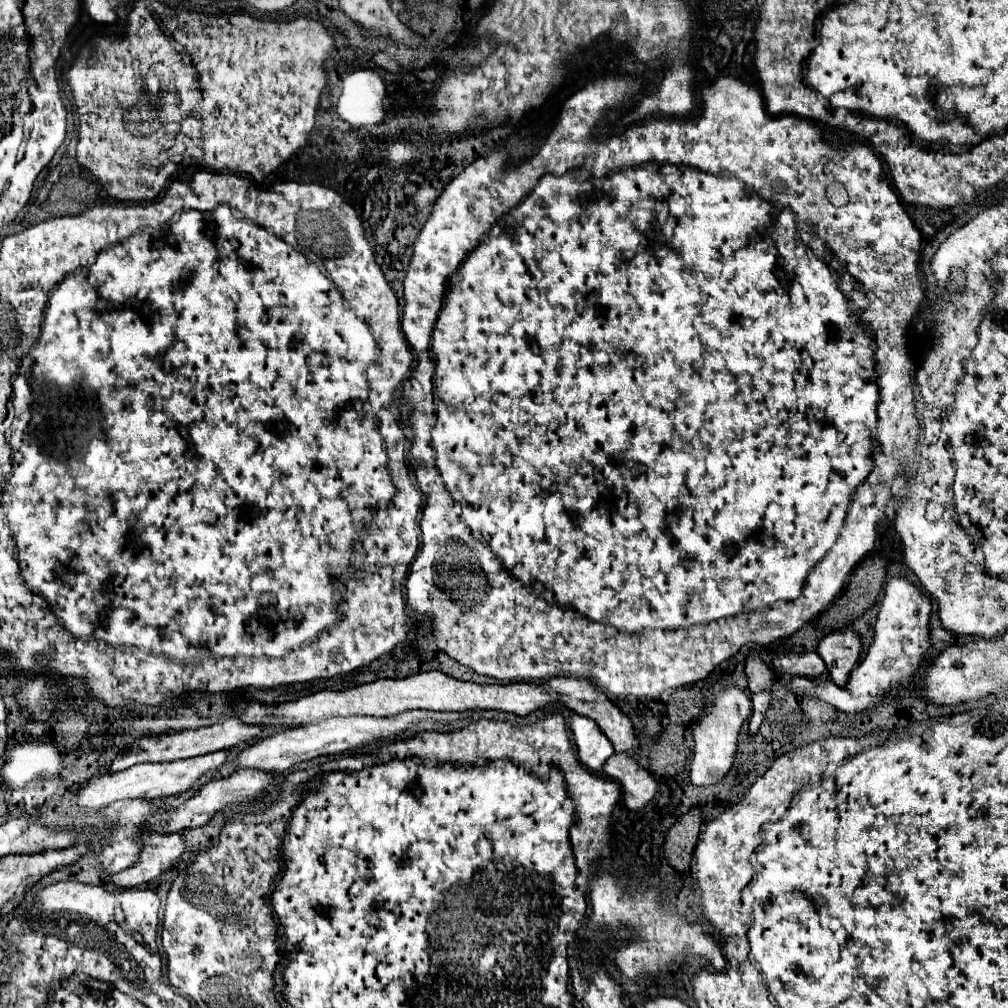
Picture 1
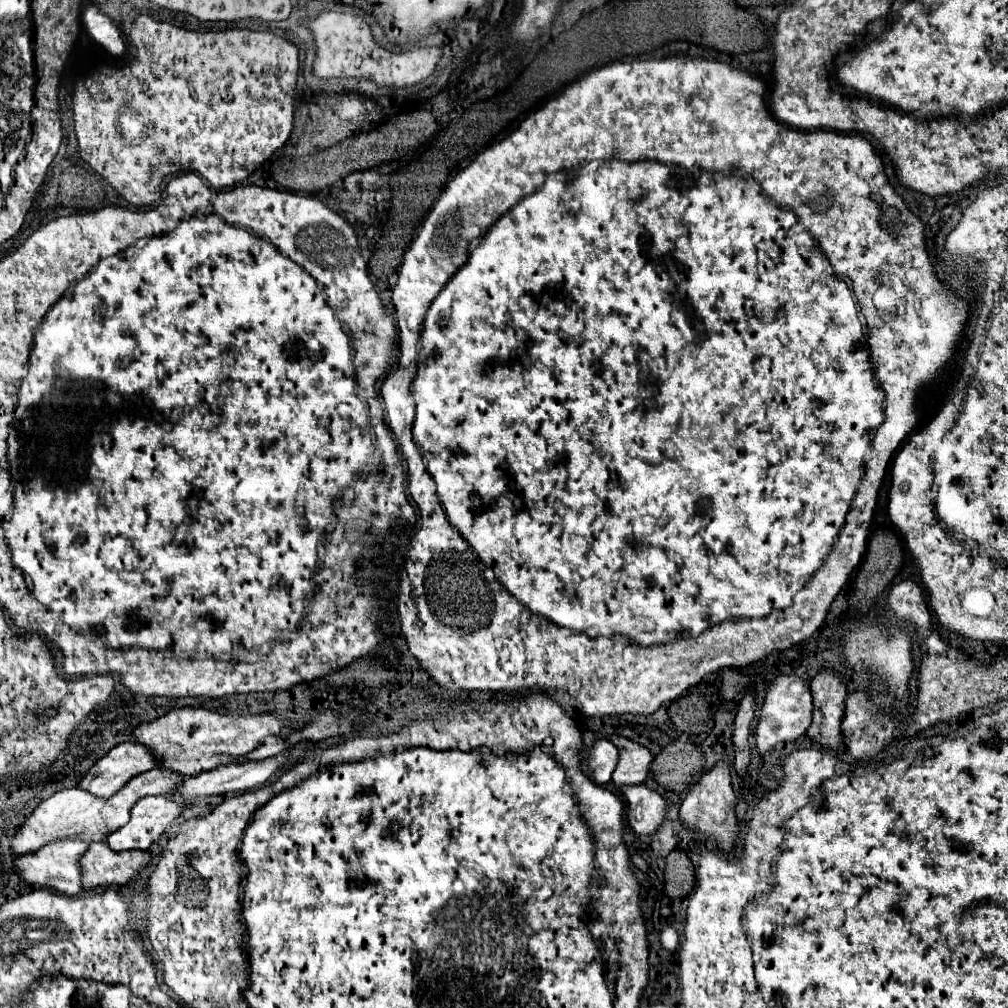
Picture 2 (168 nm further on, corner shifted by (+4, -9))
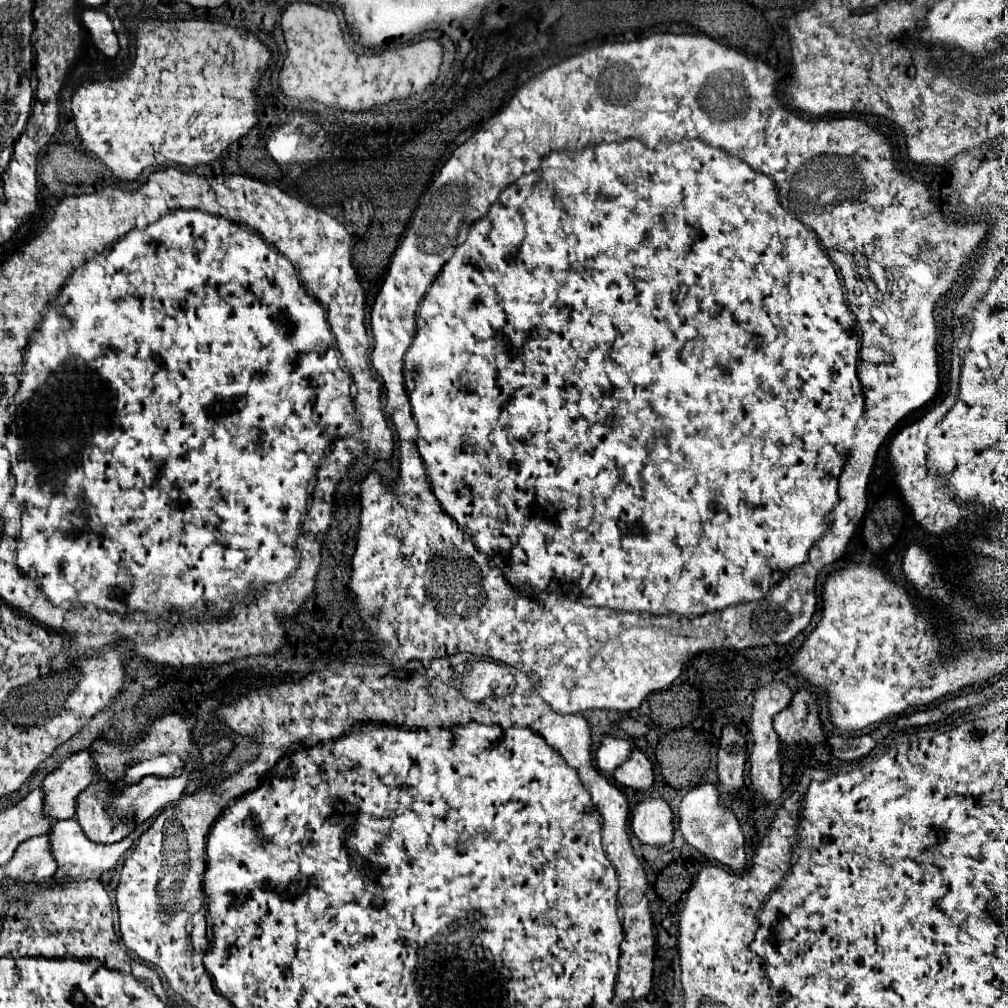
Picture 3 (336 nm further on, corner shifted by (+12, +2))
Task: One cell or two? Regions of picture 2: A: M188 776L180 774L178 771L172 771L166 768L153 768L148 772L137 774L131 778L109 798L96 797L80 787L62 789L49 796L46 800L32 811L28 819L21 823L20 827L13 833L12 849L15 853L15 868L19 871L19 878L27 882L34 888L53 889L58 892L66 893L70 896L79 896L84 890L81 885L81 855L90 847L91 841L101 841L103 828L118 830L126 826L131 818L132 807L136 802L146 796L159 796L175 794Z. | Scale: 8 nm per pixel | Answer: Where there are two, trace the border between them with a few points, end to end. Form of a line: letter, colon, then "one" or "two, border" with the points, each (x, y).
A: two, border (90, 841), (80, 835), (62, 837), (59, 840), (42, 845), (34, 852), (15, 858)

